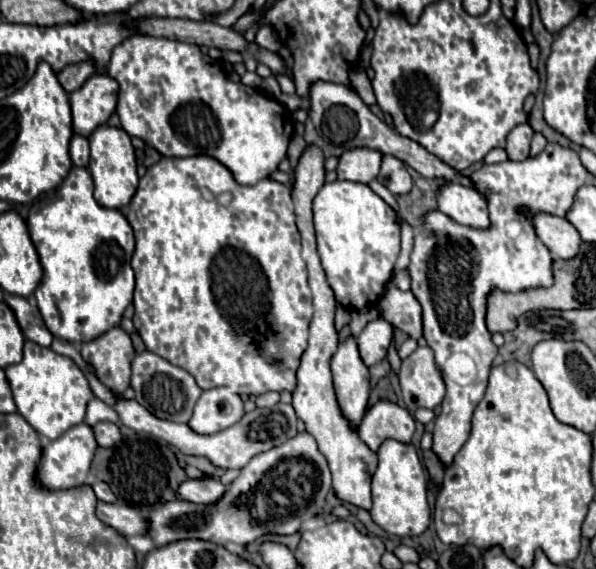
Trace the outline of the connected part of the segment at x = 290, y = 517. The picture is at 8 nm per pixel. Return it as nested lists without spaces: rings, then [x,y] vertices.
[[[300,432],[296,438],[256,454],[242,474],[228,484],[228,492],[216,506],[196,506],[192,502],[176,500],[160,506],[150,514],[150,532],[156,546],[164,546],[176,540],[200,538],[214,540],[216,544],[250,544],[268,532],[294,534],[302,520],[314,518],[330,490],[330,470],[326,458],[320,454],[316,440],[308,432]]]

